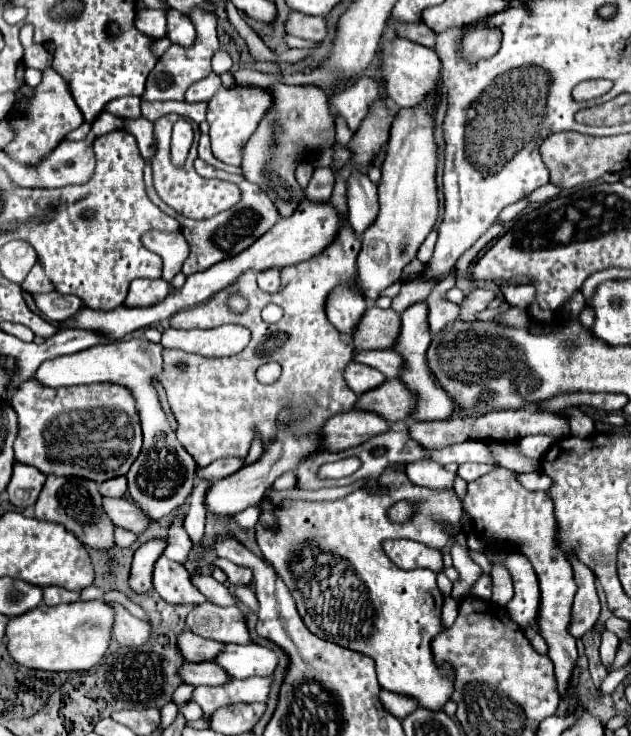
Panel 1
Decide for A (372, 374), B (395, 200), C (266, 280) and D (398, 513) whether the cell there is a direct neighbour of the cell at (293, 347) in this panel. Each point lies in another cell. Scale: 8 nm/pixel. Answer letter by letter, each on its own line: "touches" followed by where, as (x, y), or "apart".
A: touches (346, 381)
B: touches (356, 259)
C: touches (266, 291)
D: apart

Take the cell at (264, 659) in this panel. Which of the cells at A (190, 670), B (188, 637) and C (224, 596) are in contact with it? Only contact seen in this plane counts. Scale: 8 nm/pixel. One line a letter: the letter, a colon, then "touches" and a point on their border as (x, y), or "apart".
A: touches (223, 669)
B: touches (221, 652)
C: apart

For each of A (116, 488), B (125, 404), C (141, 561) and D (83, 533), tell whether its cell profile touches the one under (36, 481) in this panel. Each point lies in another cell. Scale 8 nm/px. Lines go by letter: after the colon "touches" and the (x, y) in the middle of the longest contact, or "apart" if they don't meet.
A: apart
B: touches (32, 466)
C: apart
D: touches (40, 491)

